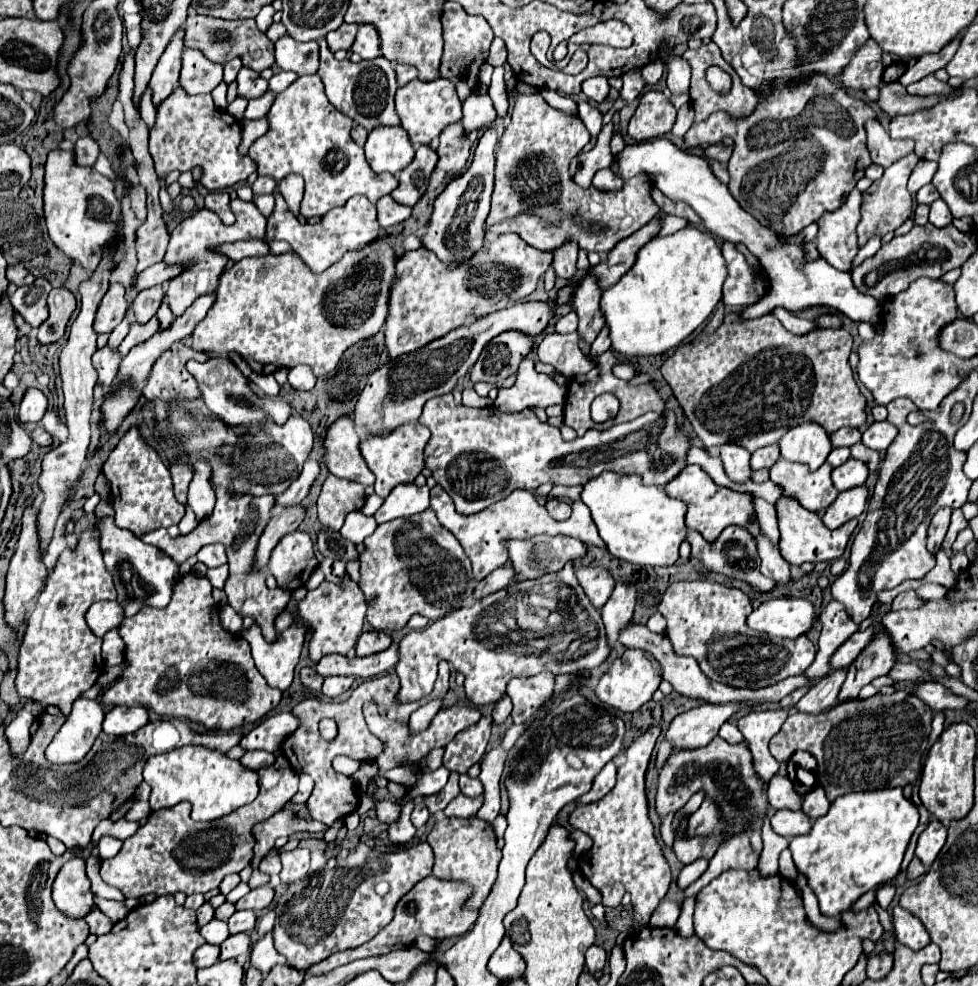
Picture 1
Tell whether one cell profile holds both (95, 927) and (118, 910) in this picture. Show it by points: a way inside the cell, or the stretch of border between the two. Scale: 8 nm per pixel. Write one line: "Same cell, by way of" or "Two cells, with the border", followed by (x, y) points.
Two cells, with the border (95, 906), (97, 906), (97, 908), (100, 909), (100, 911), (104, 913), (115, 924)

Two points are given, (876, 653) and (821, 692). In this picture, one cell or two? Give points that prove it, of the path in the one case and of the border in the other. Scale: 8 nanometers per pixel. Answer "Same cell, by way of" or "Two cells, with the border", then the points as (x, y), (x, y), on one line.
Two cells, with the border (839, 700), (841, 686), (844, 684), (844, 681), (847, 677), (847, 668)

